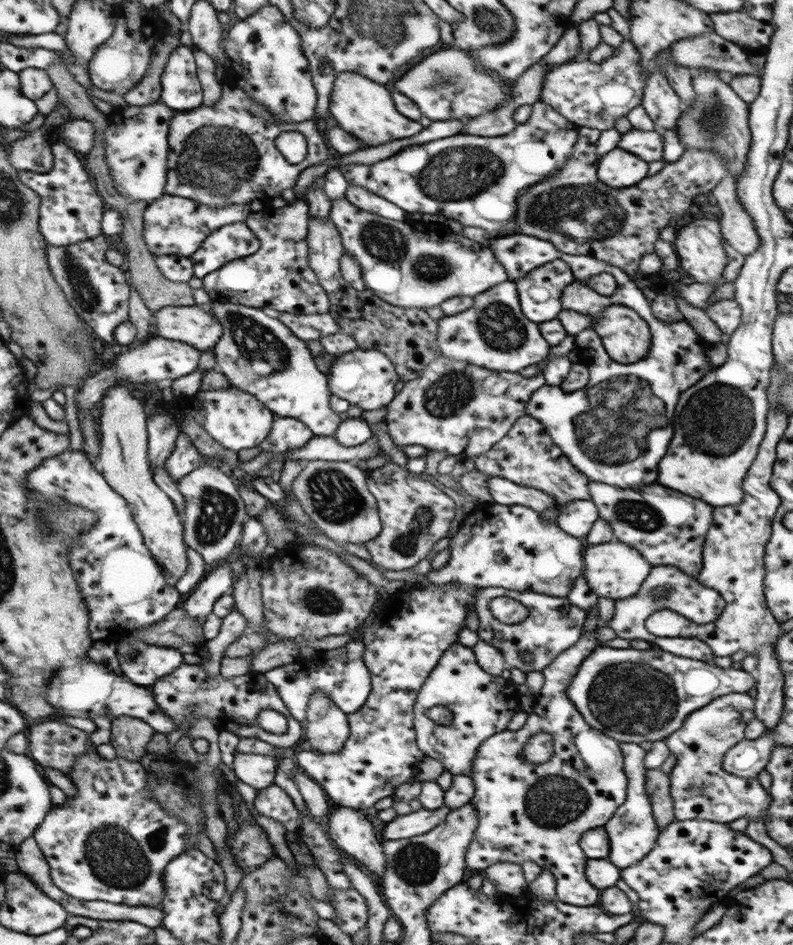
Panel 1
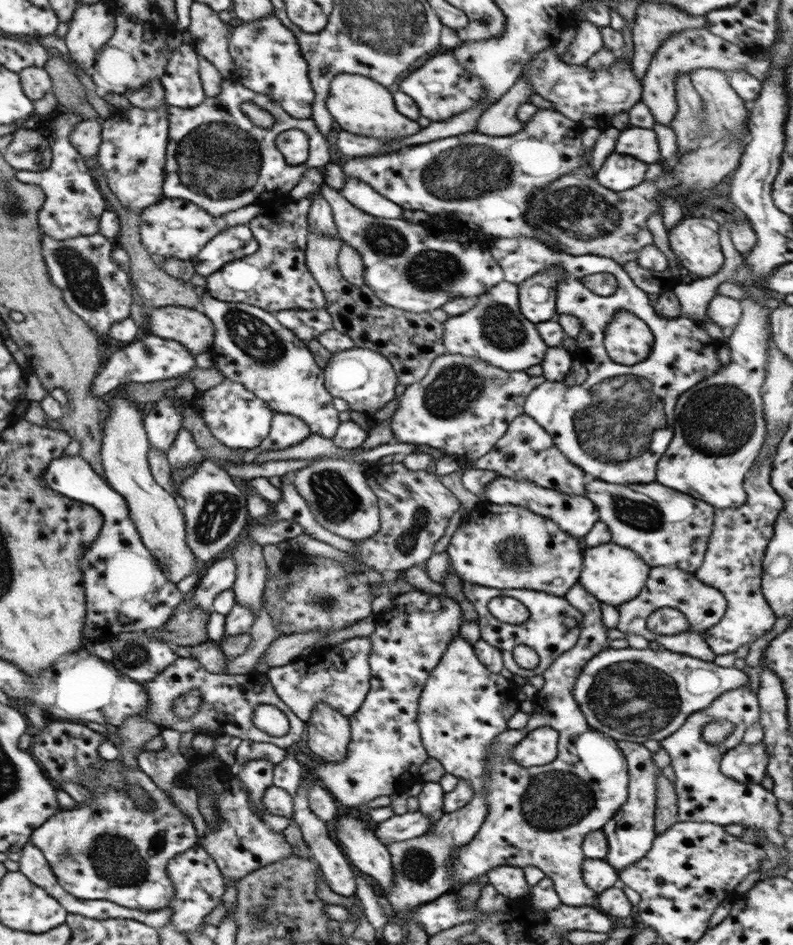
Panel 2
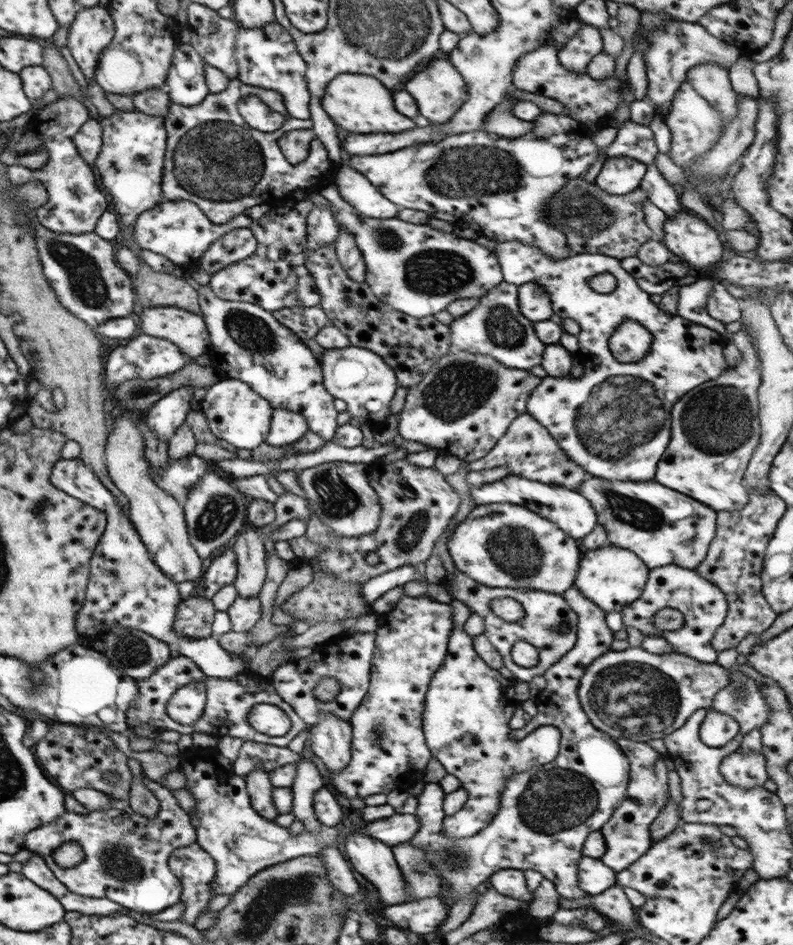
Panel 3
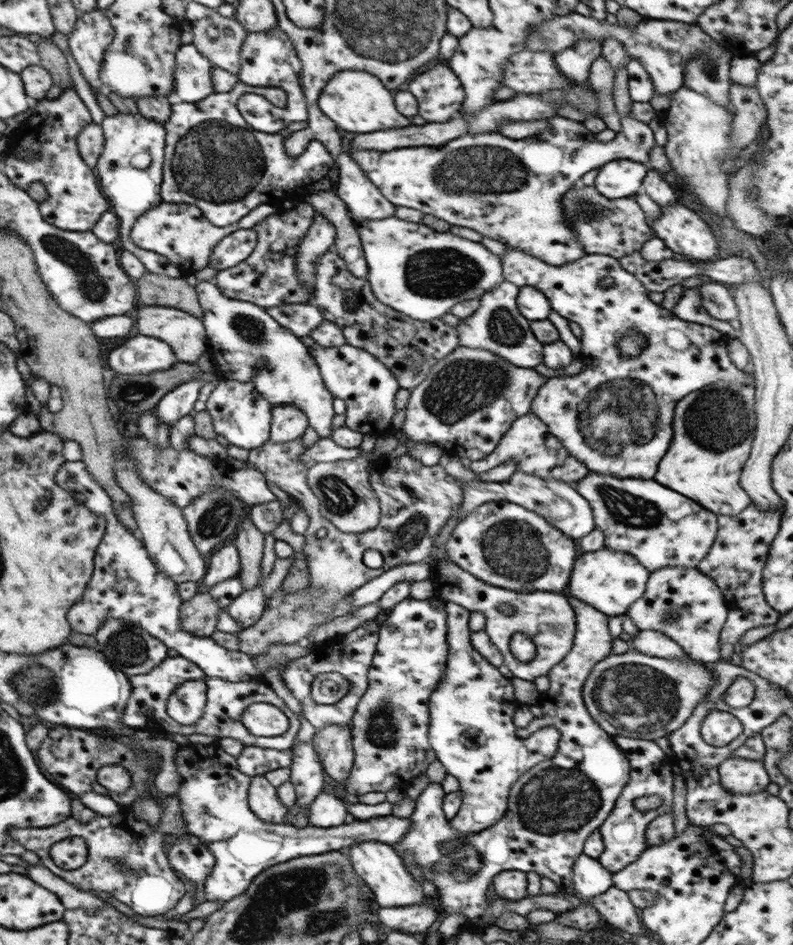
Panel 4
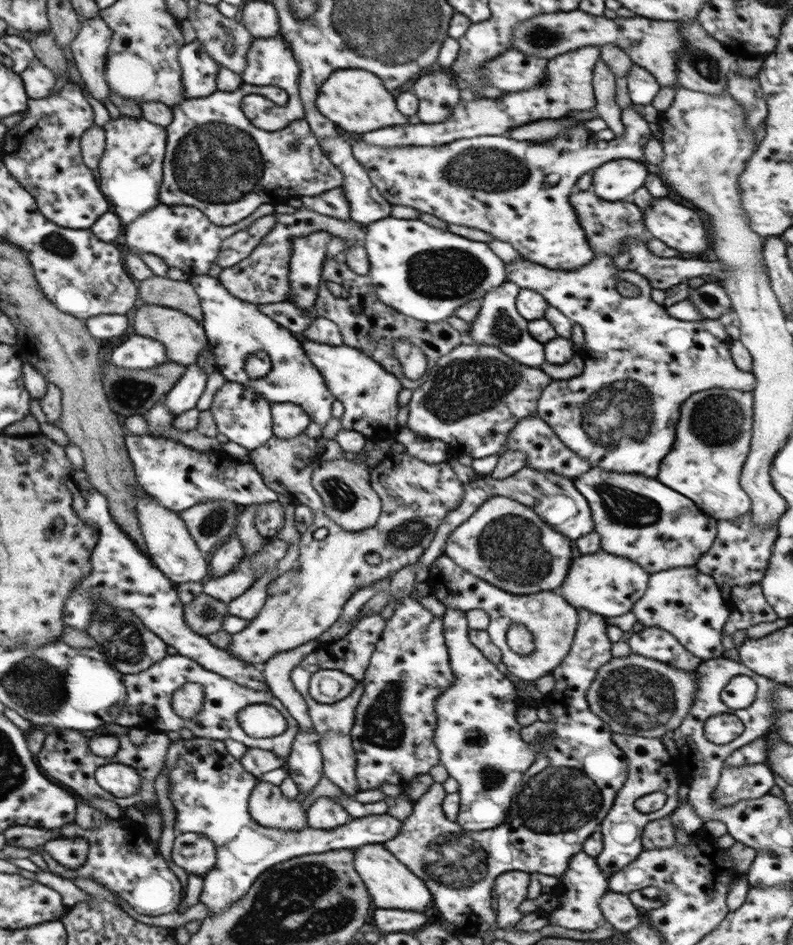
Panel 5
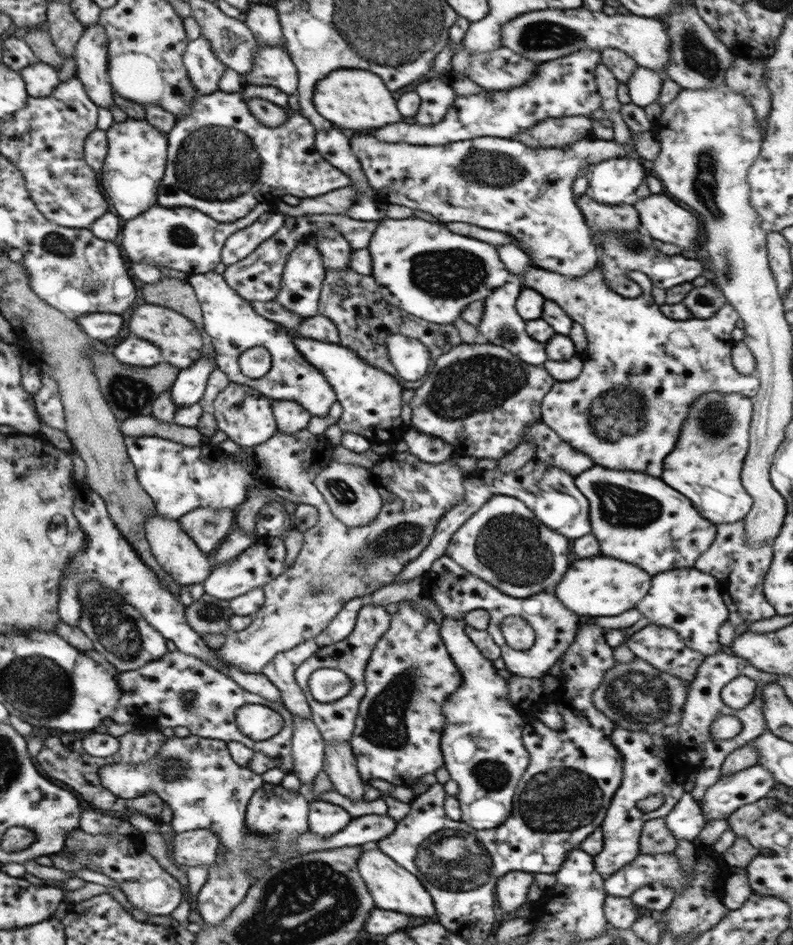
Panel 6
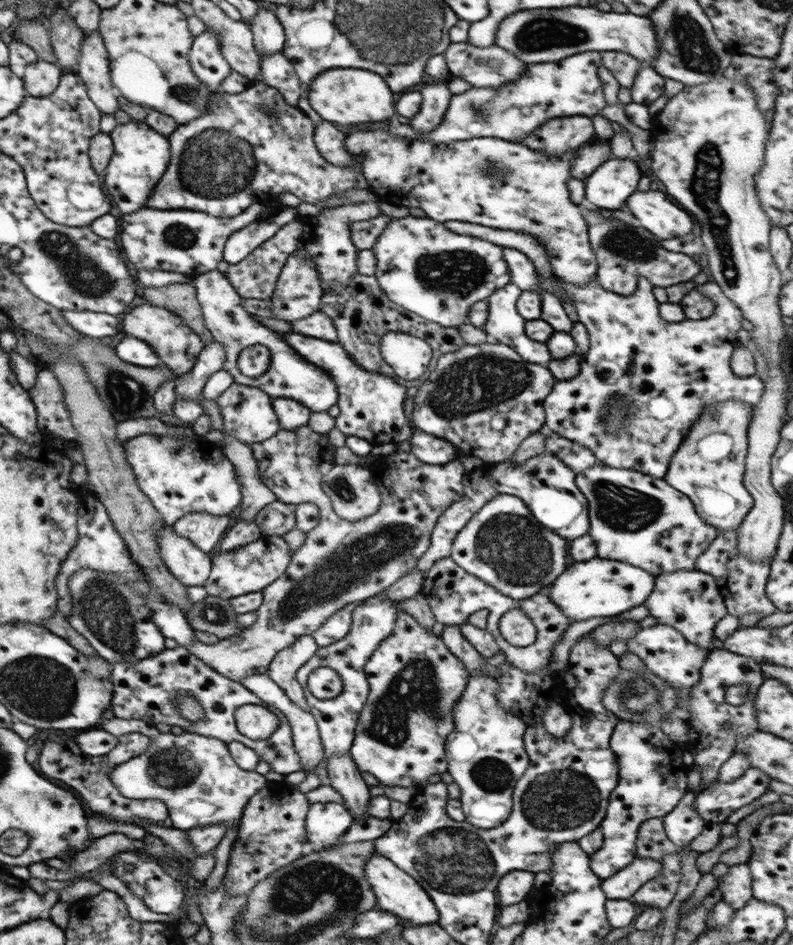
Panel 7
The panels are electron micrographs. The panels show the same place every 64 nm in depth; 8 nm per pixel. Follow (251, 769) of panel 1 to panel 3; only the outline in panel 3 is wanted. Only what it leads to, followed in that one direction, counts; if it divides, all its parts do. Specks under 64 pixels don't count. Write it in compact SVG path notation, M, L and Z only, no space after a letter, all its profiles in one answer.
M261 765L254 767L244 776L247 785L248 796L252 809L267 820L273 821L278 816L271 802L271 783L269 782L268 772Z

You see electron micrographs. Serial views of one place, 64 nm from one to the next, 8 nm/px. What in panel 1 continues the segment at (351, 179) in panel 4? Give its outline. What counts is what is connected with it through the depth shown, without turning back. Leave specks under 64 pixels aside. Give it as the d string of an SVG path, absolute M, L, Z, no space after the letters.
M349 184L345 189L344 198L357 208L377 216L399 222L407 220L407 213L401 208L360 186Z

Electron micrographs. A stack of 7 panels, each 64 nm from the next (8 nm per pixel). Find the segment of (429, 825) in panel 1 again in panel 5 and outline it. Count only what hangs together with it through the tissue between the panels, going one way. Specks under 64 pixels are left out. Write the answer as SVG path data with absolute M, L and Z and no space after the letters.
M195 737L190 740L180 738L177 741L170 741L162 770L165 768L169 770L169 784L171 784L171 787L168 798L175 811L175 833L196 832L207 837L215 845L215 863L205 873L202 889L198 896L198 902L207 909L207 918L211 918L215 914L221 914L227 908L231 908L233 903L247 894L253 882L267 869L273 867L273 864L309 854L320 854L342 849L353 850L364 845L383 844L395 838L402 825L402 821L391 817L387 813L350 818L347 823L329 830L319 830L311 827L289 830L267 828L257 824L248 812L248 798L252 788L256 786L258 778L241 767L239 761L227 751L221 740Z

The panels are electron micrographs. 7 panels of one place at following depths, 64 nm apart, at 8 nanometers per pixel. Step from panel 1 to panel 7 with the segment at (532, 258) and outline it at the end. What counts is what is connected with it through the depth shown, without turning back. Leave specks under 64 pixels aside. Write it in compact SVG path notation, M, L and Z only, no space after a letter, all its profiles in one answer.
M539 274L536 279L536 285L542 290L558 298L566 294L578 321L585 327L589 343L579 373L569 380L556 381L549 395L545 396L542 404L544 429L588 448L599 463L662 479L671 455L691 430L691 424L701 418L700 414L704 413L705 408L727 400L743 402L750 411L747 424L751 424L752 412L757 410L764 387L757 376L739 378L729 368L732 350L740 344L736 336L741 329L743 315L717 284L707 281L695 286L697 291L712 300L714 308L707 318L686 318L681 323L670 323L659 316L659 303L651 293L653 286L643 277L636 280L636 291L629 296L604 291L596 276L584 285L574 285L553 277L546 279Z

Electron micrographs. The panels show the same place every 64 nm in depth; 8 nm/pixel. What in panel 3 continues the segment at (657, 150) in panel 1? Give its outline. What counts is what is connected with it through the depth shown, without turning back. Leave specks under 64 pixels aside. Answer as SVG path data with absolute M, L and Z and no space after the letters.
M543 112L533 124L532 130L539 130L537 134L527 132L514 139L479 130L447 135L435 144L417 144L383 154L351 155L347 162L400 209L421 210L433 218L469 227L491 240L533 245L552 259L562 259L575 254L566 246L562 232L548 222L546 200L567 179L585 174L595 160L627 157L647 166L653 163L657 149L649 127L629 120L621 123L613 142L604 150L593 144L586 125L567 115Z

